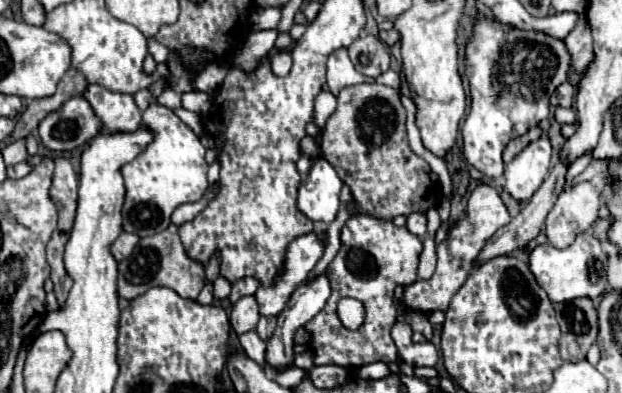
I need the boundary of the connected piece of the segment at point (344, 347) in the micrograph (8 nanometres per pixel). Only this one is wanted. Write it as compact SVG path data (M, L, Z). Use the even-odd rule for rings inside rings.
M353 214L341 230L341 244L341 250L325 272L331 284L331 298L325 308L305 324L305 330L311 334L313 362L315 366L335 364L343 368L359 368L371 362L393 364L397 362L397 346L391 338L391 328L397 322L393 290L399 284L413 284L417 280L423 242L405 226L395 226L391 220ZM345 296L365 306L365 320L357 330L347 330L337 318L337 302Z

